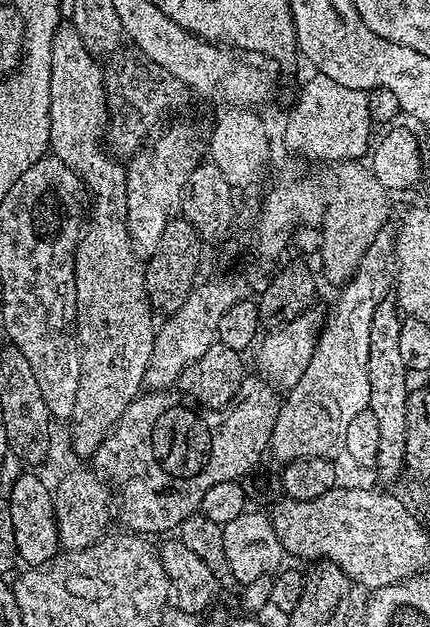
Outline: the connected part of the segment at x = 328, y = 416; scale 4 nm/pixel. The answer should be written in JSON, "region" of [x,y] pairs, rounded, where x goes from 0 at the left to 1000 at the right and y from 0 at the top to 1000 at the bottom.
{"region":[[[865,397],[840,408],[819,440],[788,456],[791,469],[784,470],[772,494],[760,494],[730,566],[707,589],[702,604],[693,604],[688,616],[658,635],[651,660],[637,675],[628,722],[630,727],[642,727],[651,738],[714,729],[770,730],[772,722],[788,724],[798,718],[805,681],[814,681],[816,670],[856,651],[860,609],[851,600],[851,579],[860,573],[860,514],[870,509],[879,483],[905,472],[914,455],[905,405],[900,410],[898,405]]]}

